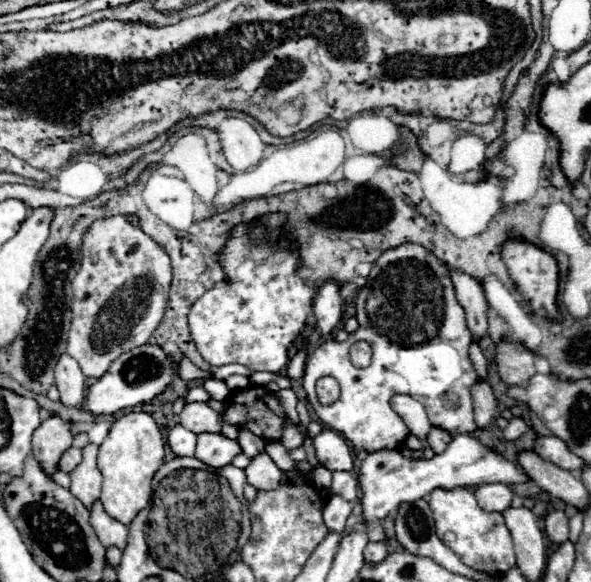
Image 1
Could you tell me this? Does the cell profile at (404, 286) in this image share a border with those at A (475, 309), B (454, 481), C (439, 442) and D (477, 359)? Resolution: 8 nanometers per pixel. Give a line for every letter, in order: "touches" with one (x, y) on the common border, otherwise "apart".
A: touches (461, 306)
B: touches (384, 449)
C: touches (443, 429)
D: touches (472, 362)

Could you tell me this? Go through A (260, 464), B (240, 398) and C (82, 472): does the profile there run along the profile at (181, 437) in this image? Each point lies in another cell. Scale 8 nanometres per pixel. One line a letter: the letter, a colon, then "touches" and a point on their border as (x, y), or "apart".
A: apart
B: apart
C: apart

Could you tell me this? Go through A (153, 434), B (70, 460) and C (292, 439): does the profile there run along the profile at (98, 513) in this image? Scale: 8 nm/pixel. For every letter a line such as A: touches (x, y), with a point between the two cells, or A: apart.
A: touches (110, 515)
B: apart
C: apart

